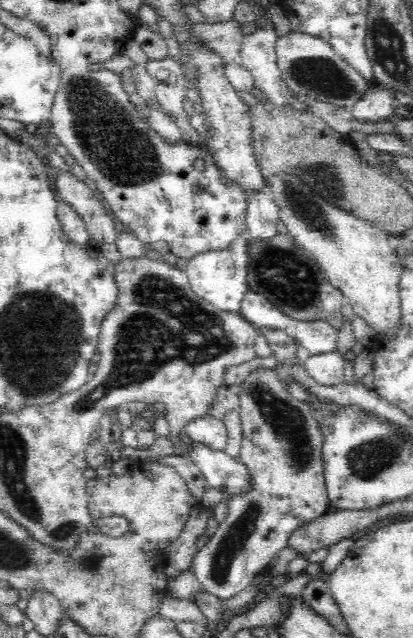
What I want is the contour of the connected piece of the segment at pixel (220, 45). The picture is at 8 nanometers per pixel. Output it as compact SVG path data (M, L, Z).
M230 19L219 23L194 24L193 30L197 31L202 43L217 50L227 65L238 61L244 38L248 36L244 34L244 25L244 22Z

